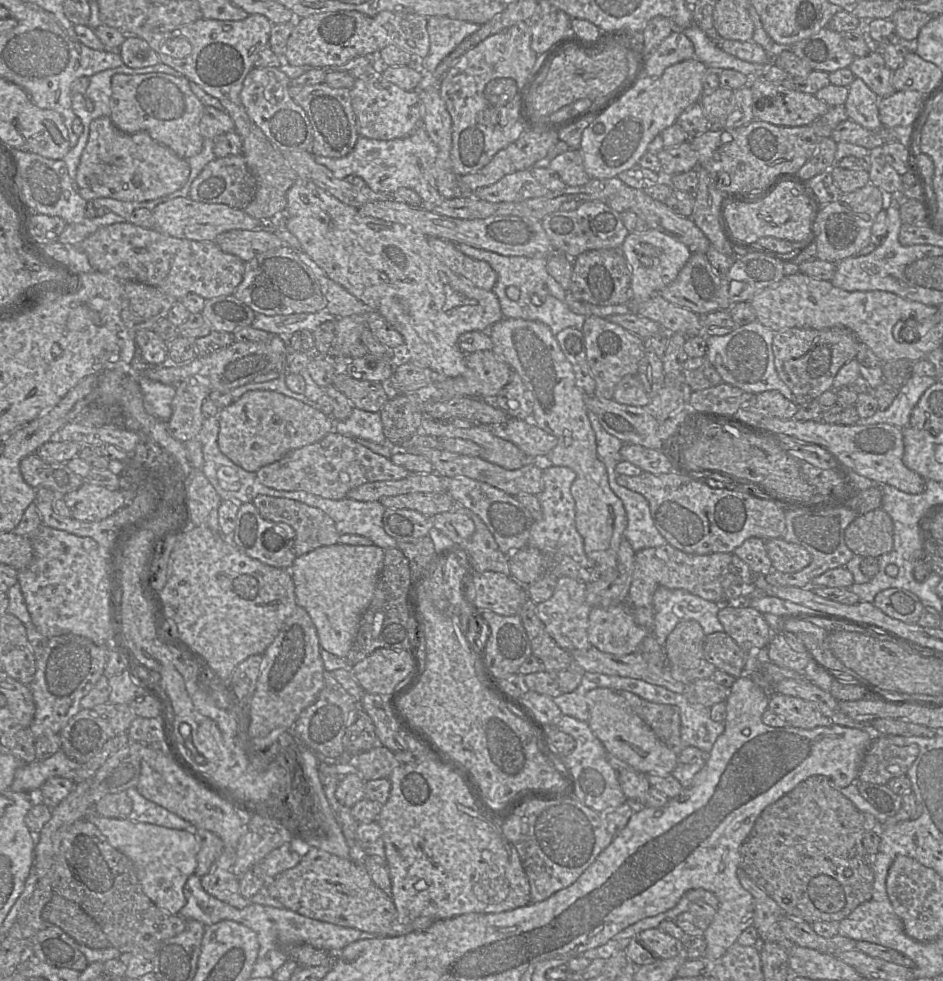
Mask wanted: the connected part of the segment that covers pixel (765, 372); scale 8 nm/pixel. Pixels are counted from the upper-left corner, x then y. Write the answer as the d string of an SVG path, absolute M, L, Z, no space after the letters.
M755 320L744 326L737 327L726 335L706 337L707 352L705 357L716 369L723 383L730 384L754 395L775 390L789 401L795 403L795 396L779 378L775 368L772 351L774 335L773 330Z

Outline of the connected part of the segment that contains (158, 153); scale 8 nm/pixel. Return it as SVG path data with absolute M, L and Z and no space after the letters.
M103 116L93 120L89 126L88 142L82 152L76 173L76 188L86 200L109 197L121 201L149 201L169 195L181 189L187 182L190 166L186 159L180 158L169 147L155 141L146 132L126 134L119 130L110 117Z

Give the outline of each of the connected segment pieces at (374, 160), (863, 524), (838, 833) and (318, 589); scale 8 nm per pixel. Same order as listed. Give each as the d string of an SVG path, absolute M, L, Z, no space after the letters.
M423 126L417 127L406 137L393 140L375 140L362 136L349 154L341 158L314 156L316 163L328 168L338 179L359 176L372 191L394 194L400 188L411 189L423 201L423 209L431 211L445 198L438 192L434 177L434 164L438 149Z
M881 507L859 514L845 529L844 541L854 554L877 558L893 549L893 521Z
M824 776L800 782L792 791L766 807L741 845L741 868L781 908L784 915L813 924L840 922L872 897L871 856L863 847L864 813Z
M337 543L296 557L291 566L296 602L310 615L320 646L346 658L355 641L361 619L374 596L384 566L385 550L375 544L356 546Z

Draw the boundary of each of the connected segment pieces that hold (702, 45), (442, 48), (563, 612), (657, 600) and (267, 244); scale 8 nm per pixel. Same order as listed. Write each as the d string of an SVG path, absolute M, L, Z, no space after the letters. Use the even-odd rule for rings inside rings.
M693 23L681 31L692 42L695 50L695 57L701 61L709 71L720 71L723 69L737 70L749 79L758 75L763 75L767 65L760 65L743 61L732 56L709 39L700 28Z
M445 16L427 17L430 50L422 60L422 71L433 73L467 37L481 27L480 24L451 19Z
M563 576L556 580L553 595L546 601L536 604L536 613L543 622L546 632L562 649L572 652L586 650L592 645L588 641L587 627L591 607L586 602L587 584L583 581Z
M659 586L651 606L654 610L653 634L660 646L664 646L668 635L682 620L695 620L701 625L705 635L724 632L718 619L720 604L686 590Z
M260 228L223 232L215 238L214 242L223 252L235 255L243 262L284 245L276 234Z

